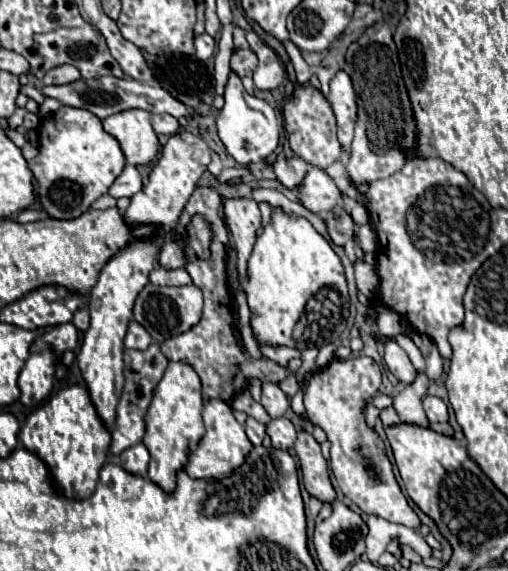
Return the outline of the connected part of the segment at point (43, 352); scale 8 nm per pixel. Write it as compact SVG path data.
M58 324L48 332L42 332L36 336L36 340L30 346L30 356L20 372L18 378L18 386L20 386L20 400L24 406L38 406L40 402L44 402L52 390L52 382L54 382L54 372L56 372L56 362L58 358L66 352L66 350L74 350L76 348L76 340L78 340L78 330L74 328L74 324Z

